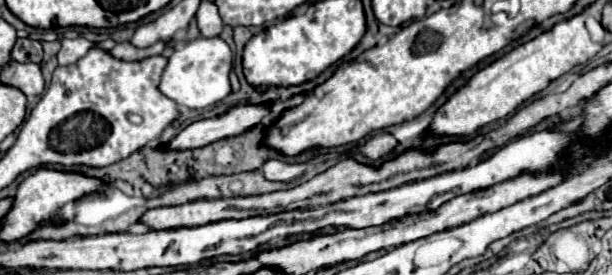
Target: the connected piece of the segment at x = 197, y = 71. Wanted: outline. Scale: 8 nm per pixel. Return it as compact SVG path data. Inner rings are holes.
M197 37L187 45L173 51L167 61L167 67L161 75L159 91L173 99L179 105L189 109L205 109L231 93L229 85L229 69L231 69L231 49L221 37Z

